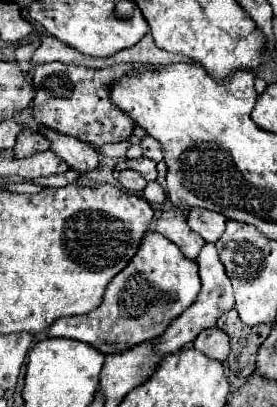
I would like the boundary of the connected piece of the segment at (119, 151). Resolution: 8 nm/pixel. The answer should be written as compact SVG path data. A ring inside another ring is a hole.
M125 141L125 143L119 143L119 145L107 145L107 149L97 149L97 151L105 157L111 157L111 159L127 159L125 153L127 153L129 147L131 147L131 143Z

